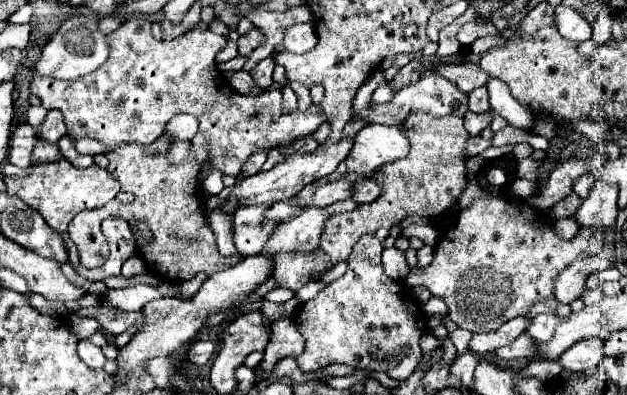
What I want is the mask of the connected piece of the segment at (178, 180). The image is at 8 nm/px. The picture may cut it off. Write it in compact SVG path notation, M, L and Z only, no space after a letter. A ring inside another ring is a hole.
M197 133L191 141L191 155L181 165L169 165L165 155L149 157L141 145L119 145L113 153L107 153L109 167L107 171L117 177L121 183L121 191L129 191L135 195L131 205L111 201L103 209L99 209L101 217L123 217L129 223L145 223L153 231L153 241L149 245L137 243L137 251L147 263L149 271L161 277L161 281L183 283L195 277L197 273L213 275L223 271L235 261L241 261L241 255L223 257L217 251L217 243L213 231L207 221L207 213L203 209L203 195L199 189L199 165L207 161L207 141L203 133Z

